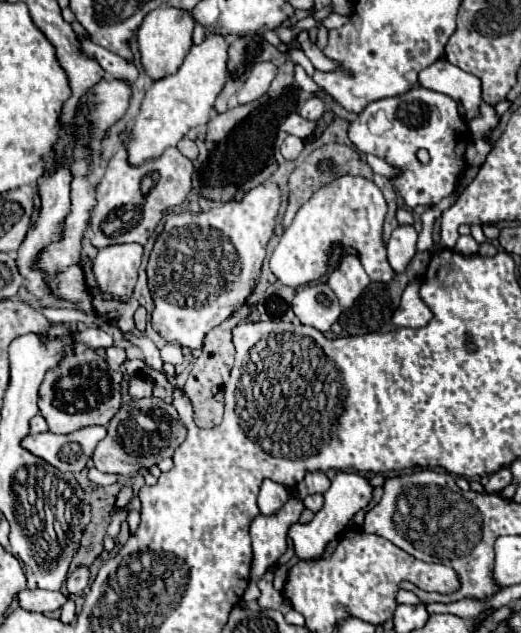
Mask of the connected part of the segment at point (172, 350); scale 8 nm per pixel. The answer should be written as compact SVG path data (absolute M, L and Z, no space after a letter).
M167 343L163 349L161 349L161 359L167 361L167 363L173 363L173 365L179 365L183 361L183 351L177 343Z

